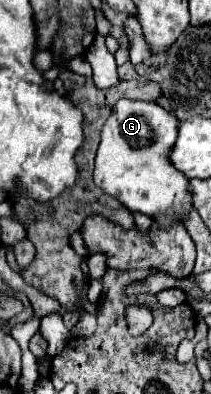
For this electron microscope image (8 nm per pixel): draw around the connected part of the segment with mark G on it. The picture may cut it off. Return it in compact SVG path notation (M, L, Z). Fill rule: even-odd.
M118 100L102 128L94 168L96 186L120 200L128 210L142 212L164 228L182 224L194 210L194 196L190 180L170 162L170 148L176 138L178 120L172 112L156 102Z

